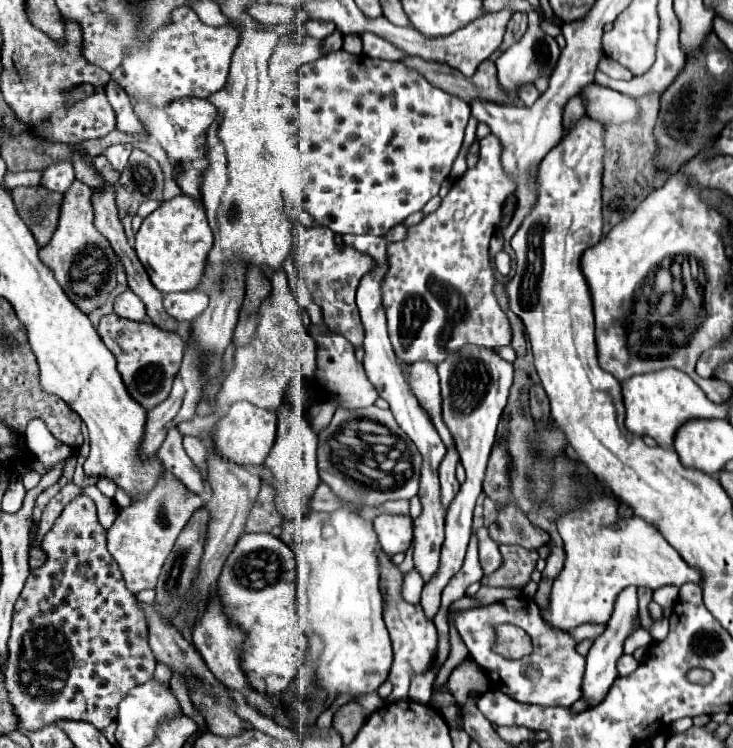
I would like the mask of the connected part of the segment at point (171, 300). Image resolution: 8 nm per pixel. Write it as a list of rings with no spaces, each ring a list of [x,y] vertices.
[[[200,288],[190,292],[166,294],[164,308],[172,318],[180,322],[192,322],[196,316],[200,316],[200,312],[204,312],[204,308],[208,308],[208,296],[204,296]]]

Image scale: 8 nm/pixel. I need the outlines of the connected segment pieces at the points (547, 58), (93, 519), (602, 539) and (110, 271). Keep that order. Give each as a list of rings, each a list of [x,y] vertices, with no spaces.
[[[528,12],[528,30],[524,32],[524,36],[512,44],[506,52],[502,52],[502,56],[496,60],[496,68],[498,68],[498,82],[500,86],[510,92],[512,96],[516,94],[518,86],[530,84],[534,82],[538,76],[542,74],[552,74],[556,62],[558,62],[558,44],[552,36],[548,36],[546,32],[542,32],[540,28],[540,16],[536,12]]]
[[[76,496],[58,516],[42,544],[48,560],[30,572],[24,592],[16,600],[12,634],[8,640],[8,664],[4,684],[8,700],[14,706],[18,726],[24,732],[36,732],[60,720],[82,720],[104,730],[116,720],[118,704],[134,688],[154,676],[156,660],[148,646],[148,622],[138,600],[124,588],[116,560],[108,556],[106,530],[96,516],[92,498]]]
[[[594,496],[586,506],[578,506],[572,512],[558,518],[558,532],[564,540],[566,550],[566,564],[560,576],[554,580],[552,594],[550,594],[550,606],[542,610],[542,616],[548,624],[560,630],[572,630],[586,622],[608,622],[616,596],[626,586],[646,586],[646,588],[662,588],[662,586],[682,586],[686,582],[700,584],[700,570],[688,566],[682,556],[656,532],[656,526],[648,524],[646,520],[640,520],[638,516],[632,516],[628,520],[620,520],[618,516],[618,504],[612,496]]]
[[[74,180],[72,188],[68,188],[62,196],[58,228],[52,242],[40,250],[40,260],[54,272],[62,290],[84,314],[90,314],[94,308],[102,306],[116,286],[116,254],[110,242],[94,228],[92,218],[92,190],[80,180]]]

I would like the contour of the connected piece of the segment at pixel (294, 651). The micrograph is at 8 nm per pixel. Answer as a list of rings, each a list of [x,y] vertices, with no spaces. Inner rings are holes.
[[[242,534],[224,562],[218,578],[226,616],[242,628],[246,640],[240,648],[240,668],[248,686],[260,694],[280,694],[298,676],[298,654],[306,648],[306,636],[296,616],[296,580],[290,548],[272,534]]]

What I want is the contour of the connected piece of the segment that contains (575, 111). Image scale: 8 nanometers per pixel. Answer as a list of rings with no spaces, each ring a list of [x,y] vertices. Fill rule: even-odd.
[[[574,96],[564,106],[564,120],[562,120],[564,132],[568,132],[568,128],[572,128],[572,124],[576,124],[576,120],[582,116],[584,116],[584,100],[580,96]]]

